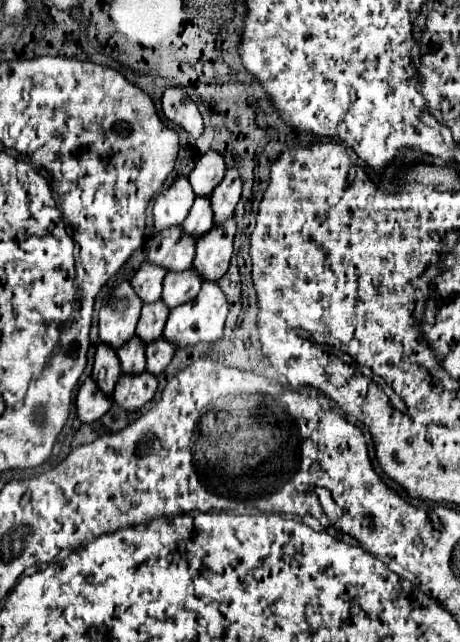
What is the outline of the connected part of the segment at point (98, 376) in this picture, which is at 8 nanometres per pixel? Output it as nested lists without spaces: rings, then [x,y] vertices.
[[[98,343],[96,347],[96,359],[92,369],[92,379],[98,383],[104,393],[112,395],[112,389],[116,387],[116,377],[120,377],[120,361],[116,357],[116,351],[110,345]]]

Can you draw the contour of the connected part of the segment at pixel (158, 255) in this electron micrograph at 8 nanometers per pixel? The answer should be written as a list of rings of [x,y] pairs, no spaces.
[[[176,225],[176,229],[162,229],[158,231],[150,241],[148,249],[148,261],[162,265],[168,271],[184,271],[188,265],[192,265],[196,255],[196,241],[184,233],[182,225]]]

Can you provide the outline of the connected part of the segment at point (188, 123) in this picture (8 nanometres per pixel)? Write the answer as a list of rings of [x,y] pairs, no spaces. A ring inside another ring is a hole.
[[[168,87],[162,95],[162,113],[172,123],[180,125],[192,137],[202,133],[202,115],[190,95],[180,87]]]

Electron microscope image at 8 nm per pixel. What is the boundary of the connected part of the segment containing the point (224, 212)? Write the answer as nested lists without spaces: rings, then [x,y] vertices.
[[[228,169],[222,183],[212,191],[212,211],[216,225],[234,215],[234,207],[242,195],[242,179],[236,169]]]

